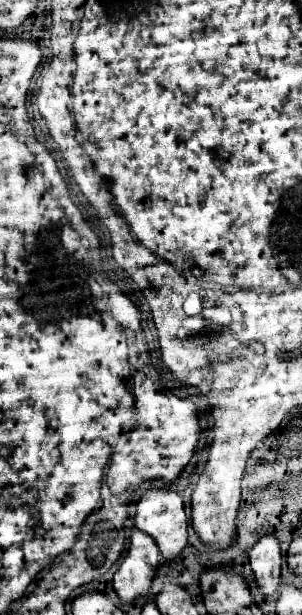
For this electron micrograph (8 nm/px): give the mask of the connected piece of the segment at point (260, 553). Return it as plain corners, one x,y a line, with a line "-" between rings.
264,536
248,552
248,560
254,572
254,580
260,586
264,598
270,598
278,592
280,586
280,544
274,536

